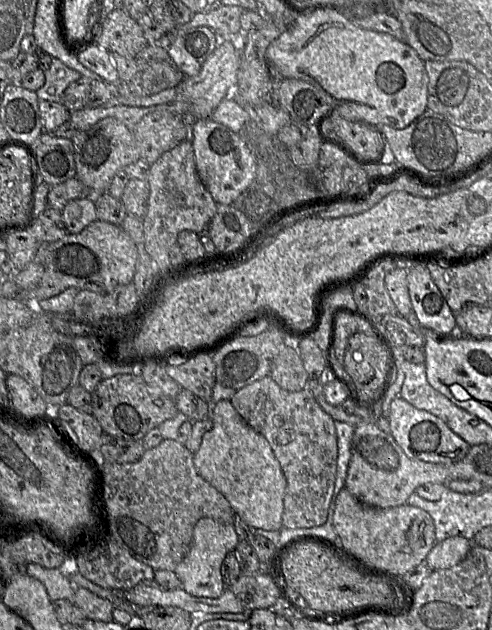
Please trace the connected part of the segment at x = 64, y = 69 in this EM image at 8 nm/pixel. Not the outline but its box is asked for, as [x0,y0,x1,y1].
[35,58,81,102]

